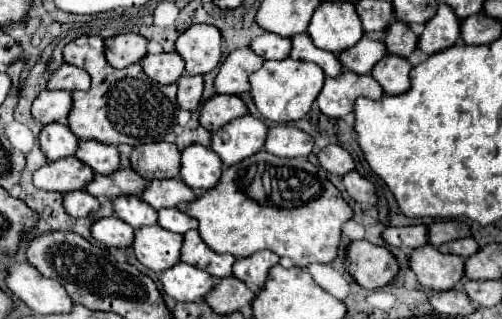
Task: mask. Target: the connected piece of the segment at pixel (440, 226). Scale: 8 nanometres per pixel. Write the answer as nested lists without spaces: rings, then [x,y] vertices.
[[[435,221],[429,225],[429,243],[433,247],[463,237],[471,237],[471,229],[463,221]]]

